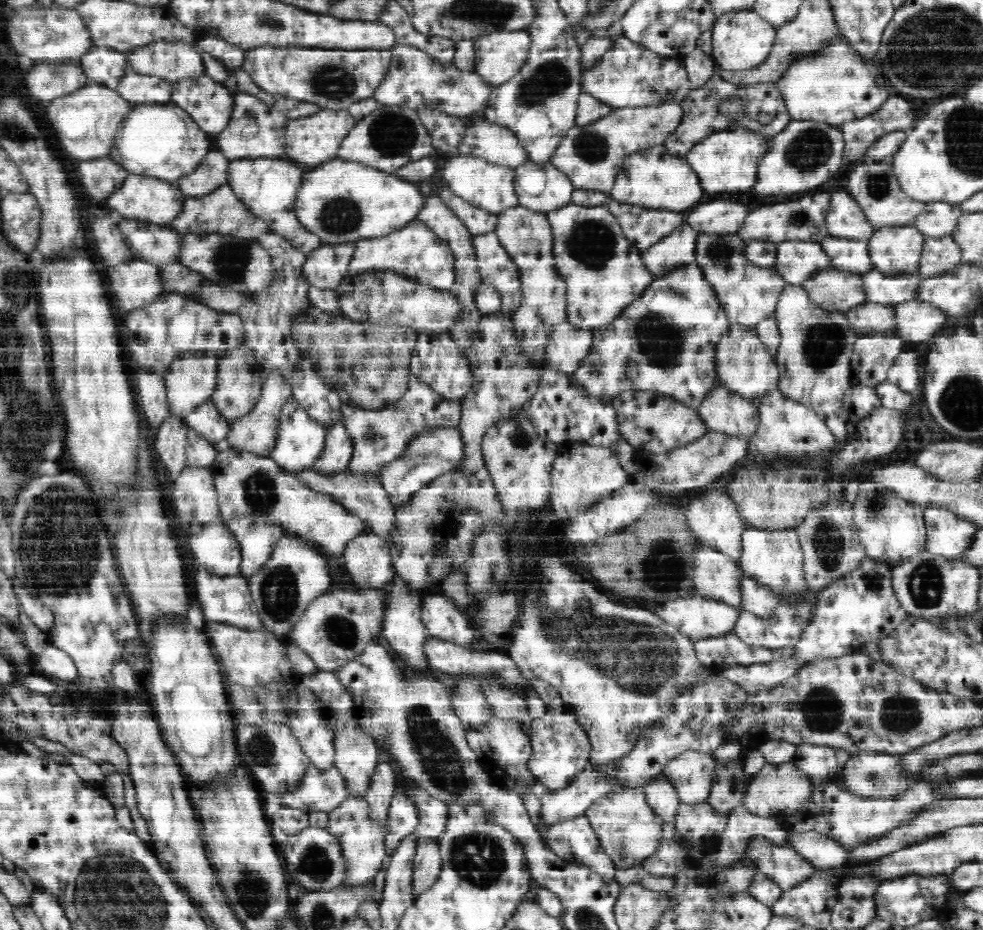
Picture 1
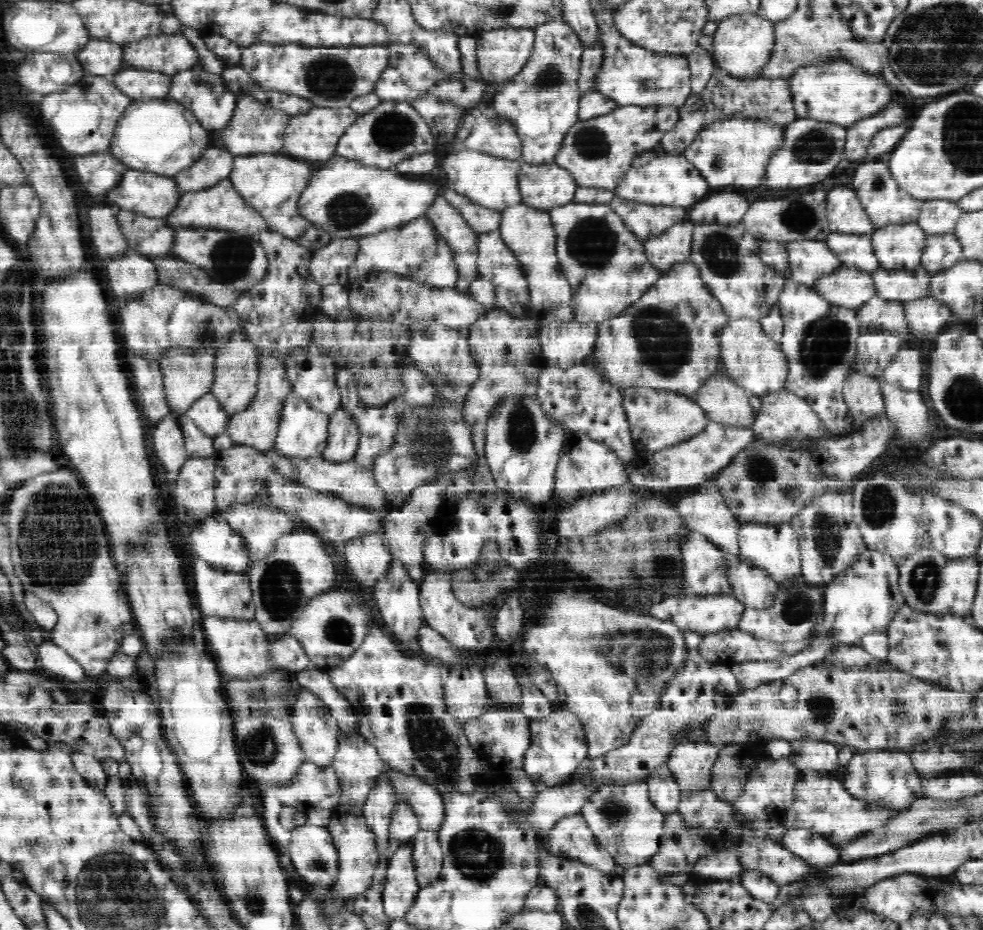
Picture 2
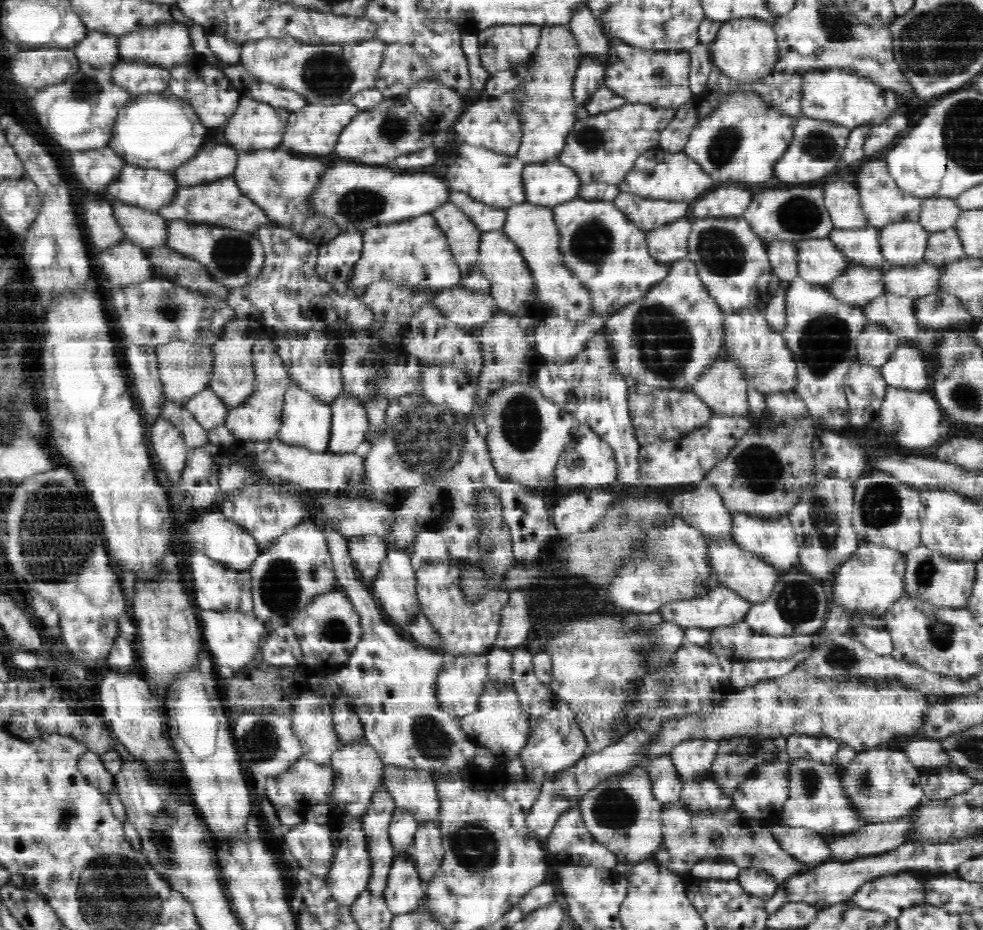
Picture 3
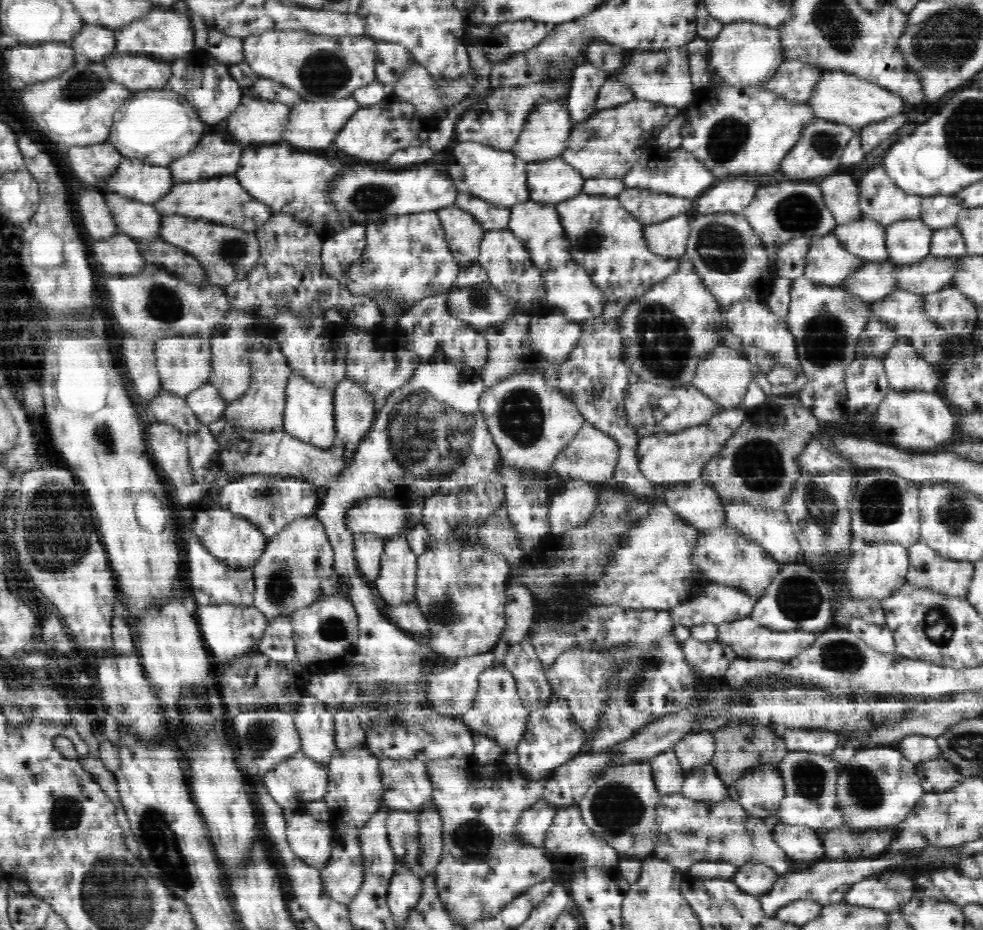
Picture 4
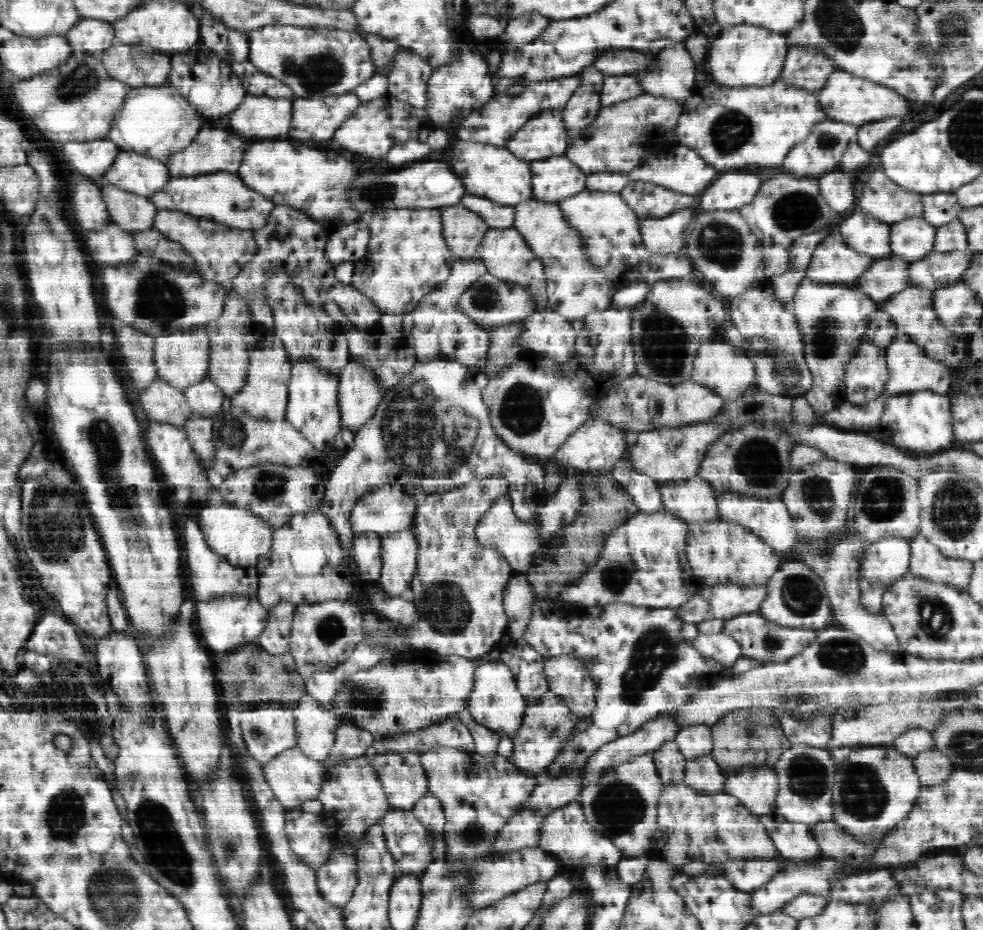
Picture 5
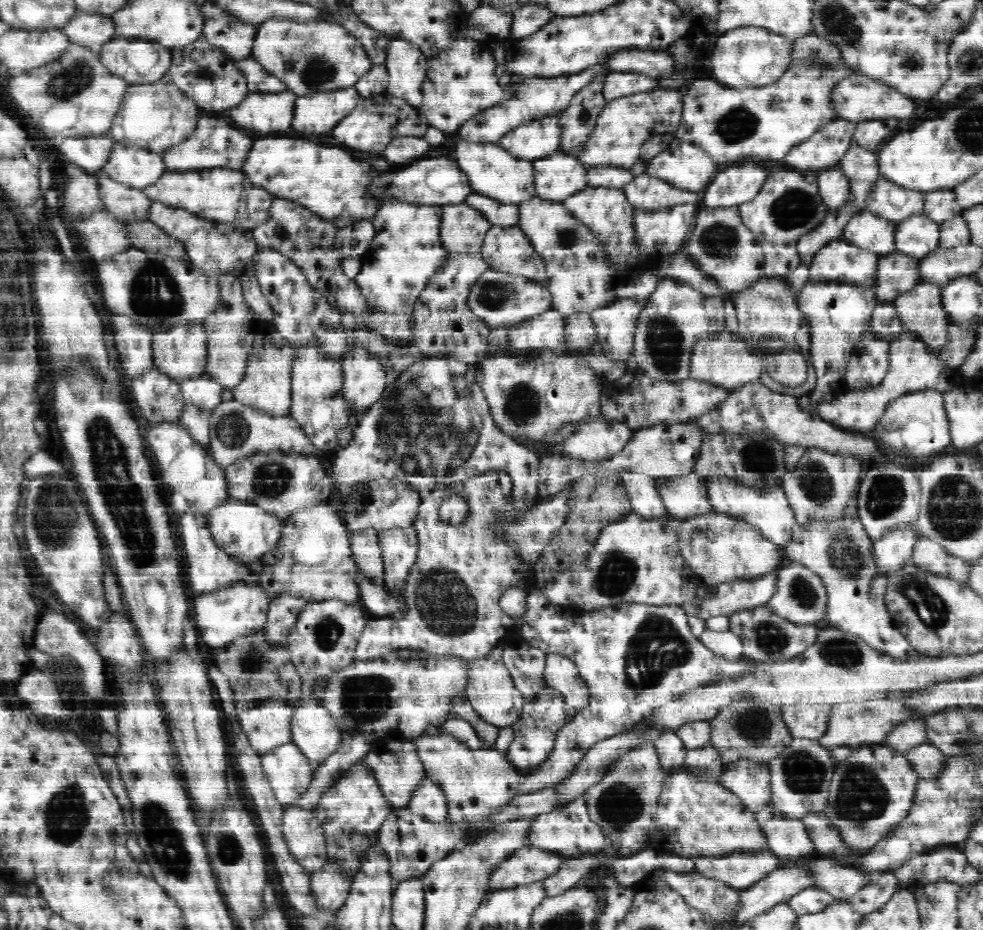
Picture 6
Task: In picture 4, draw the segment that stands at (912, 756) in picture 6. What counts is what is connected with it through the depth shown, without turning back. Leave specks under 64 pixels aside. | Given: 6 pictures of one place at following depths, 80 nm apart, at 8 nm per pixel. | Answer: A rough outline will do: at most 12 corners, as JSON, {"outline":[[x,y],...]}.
{"outline":[[943,755],[916,765],[925,792],[946,792],[962,776]]}

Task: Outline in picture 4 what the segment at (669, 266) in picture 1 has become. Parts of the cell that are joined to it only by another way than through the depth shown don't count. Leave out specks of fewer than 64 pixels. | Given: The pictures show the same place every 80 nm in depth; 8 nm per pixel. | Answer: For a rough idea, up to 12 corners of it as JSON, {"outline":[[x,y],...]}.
{"outline":[[690,218],[643,226],[648,248],[664,258],[684,258]]}

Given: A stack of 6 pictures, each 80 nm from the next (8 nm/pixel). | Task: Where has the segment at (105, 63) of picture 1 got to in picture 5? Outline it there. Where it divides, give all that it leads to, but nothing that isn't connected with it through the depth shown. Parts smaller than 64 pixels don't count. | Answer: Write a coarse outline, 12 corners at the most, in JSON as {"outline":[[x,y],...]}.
{"outline":[[80,18],[68,30],[73,50],[100,55],[115,42],[113,23]]}

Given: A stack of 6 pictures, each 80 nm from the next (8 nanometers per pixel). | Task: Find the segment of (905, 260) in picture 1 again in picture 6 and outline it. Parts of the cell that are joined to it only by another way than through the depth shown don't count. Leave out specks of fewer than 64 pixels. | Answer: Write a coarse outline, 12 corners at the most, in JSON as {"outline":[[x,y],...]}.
{"outline":[[924,214],[897,224],[895,252],[923,259],[940,246],[941,223]]}

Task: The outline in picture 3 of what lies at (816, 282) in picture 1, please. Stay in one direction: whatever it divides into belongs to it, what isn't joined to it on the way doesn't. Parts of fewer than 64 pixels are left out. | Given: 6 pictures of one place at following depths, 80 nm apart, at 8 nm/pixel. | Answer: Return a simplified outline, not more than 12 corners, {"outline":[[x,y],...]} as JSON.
{"outline":[[853,265],[827,287],[863,307],[885,293],[885,267]]}

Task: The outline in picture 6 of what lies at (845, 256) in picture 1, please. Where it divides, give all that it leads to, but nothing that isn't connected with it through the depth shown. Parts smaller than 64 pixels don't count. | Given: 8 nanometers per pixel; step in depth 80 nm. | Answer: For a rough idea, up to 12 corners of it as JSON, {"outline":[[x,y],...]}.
{"outline":[[858,211],[840,239],[885,256],[898,223]]}

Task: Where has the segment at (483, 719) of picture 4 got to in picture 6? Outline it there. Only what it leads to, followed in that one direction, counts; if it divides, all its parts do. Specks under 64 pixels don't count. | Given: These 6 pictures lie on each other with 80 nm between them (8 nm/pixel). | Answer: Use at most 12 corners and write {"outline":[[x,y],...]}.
{"outline":[[502,639],[470,665],[465,697],[500,728],[518,722],[525,698],[501,654]]}

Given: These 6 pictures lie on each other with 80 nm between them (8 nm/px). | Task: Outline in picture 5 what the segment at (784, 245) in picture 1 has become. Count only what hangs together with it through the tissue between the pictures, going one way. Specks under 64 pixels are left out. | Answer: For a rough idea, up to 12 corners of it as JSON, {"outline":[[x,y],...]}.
{"outline":[[838,232],[817,244],[806,270],[815,283],[855,285],[876,259]]}

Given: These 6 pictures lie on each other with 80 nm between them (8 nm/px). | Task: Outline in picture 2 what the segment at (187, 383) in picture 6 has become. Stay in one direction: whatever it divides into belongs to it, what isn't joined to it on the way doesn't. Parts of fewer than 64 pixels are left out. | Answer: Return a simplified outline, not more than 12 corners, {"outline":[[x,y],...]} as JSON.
{"outline":[[211,393],[187,414],[213,438],[226,431],[230,415]]}

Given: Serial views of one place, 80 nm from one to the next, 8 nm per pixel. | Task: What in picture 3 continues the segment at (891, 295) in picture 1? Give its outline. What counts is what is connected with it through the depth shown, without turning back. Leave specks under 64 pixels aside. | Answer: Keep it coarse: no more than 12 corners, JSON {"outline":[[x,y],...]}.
{"outline":[[944,266],[885,267],[885,292],[919,299],[939,290]]}

